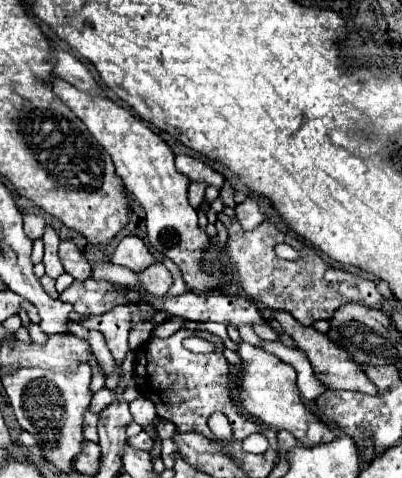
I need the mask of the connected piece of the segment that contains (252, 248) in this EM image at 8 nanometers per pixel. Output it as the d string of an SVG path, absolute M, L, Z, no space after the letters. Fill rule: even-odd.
M219 213L219 221L227 225L229 241L227 241L227 257L229 267L239 281L243 293L263 307L269 309L283 309L289 311L301 325L311 325L317 319L329 319L333 311L349 301L365 303L369 307L377 307L383 297L379 295L375 283L371 279L345 273L343 269L331 267L327 261L323 261L307 243L283 233L273 221L263 221L253 231L245 231L237 217L227 217L225 213ZM277 243L289 243L299 251L297 261L285 261L275 255Z

